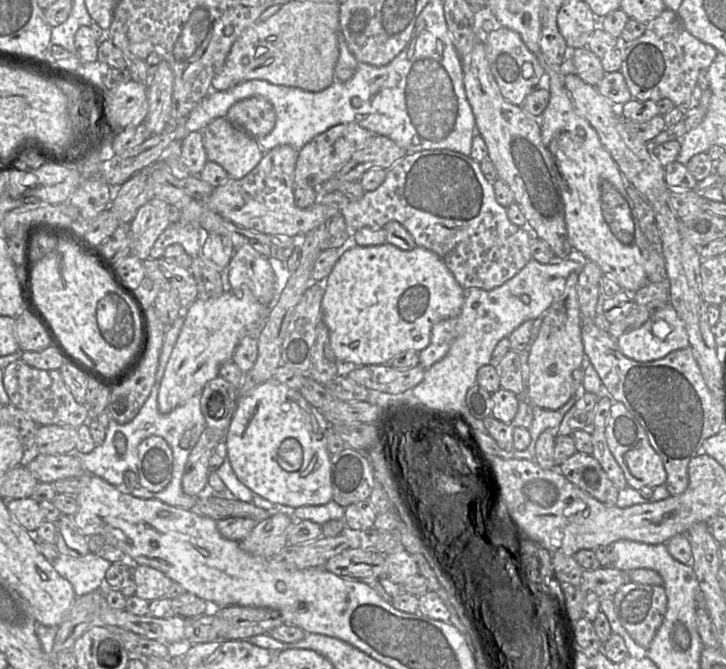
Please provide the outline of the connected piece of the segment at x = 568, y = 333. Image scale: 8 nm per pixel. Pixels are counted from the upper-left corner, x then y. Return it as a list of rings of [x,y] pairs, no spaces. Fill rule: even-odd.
[[[572,272],[567,277],[564,291],[543,314],[538,336],[529,353],[525,398],[529,399],[533,406],[542,409],[557,410],[581,393],[582,383],[577,383],[573,378],[574,370],[583,368],[584,371],[587,362],[581,339],[577,281],[578,272]]]

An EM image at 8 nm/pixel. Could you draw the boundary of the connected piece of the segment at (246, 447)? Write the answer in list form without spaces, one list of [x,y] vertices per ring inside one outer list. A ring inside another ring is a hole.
[[[267,380],[237,399],[233,416],[225,431],[224,441],[227,448],[227,458],[229,459],[231,467],[238,480],[255,494],[273,504],[279,504],[284,507],[295,509],[302,506],[324,505],[330,502],[333,496],[331,482],[331,454],[326,448],[325,439],[325,430],[328,428],[328,424],[329,423],[320,413],[319,409],[310,405],[310,403],[303,398],[299,390],[291,389],[275,380]]]

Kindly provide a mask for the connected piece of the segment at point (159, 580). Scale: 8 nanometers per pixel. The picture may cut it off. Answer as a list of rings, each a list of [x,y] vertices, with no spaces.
[[[134,565],[135,596],[149,602],[165,597],[172,580],[161,571],[146,565]]]

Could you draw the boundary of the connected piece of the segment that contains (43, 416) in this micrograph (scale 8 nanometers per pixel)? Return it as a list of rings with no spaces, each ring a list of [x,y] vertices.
[[[18,359],[5,367],[3,372],[4,388],[10,403],[38,425],[58,424],[78,428],[88,422],[87,405],[79,404],[75,400],[59,370],[38,369]]]

